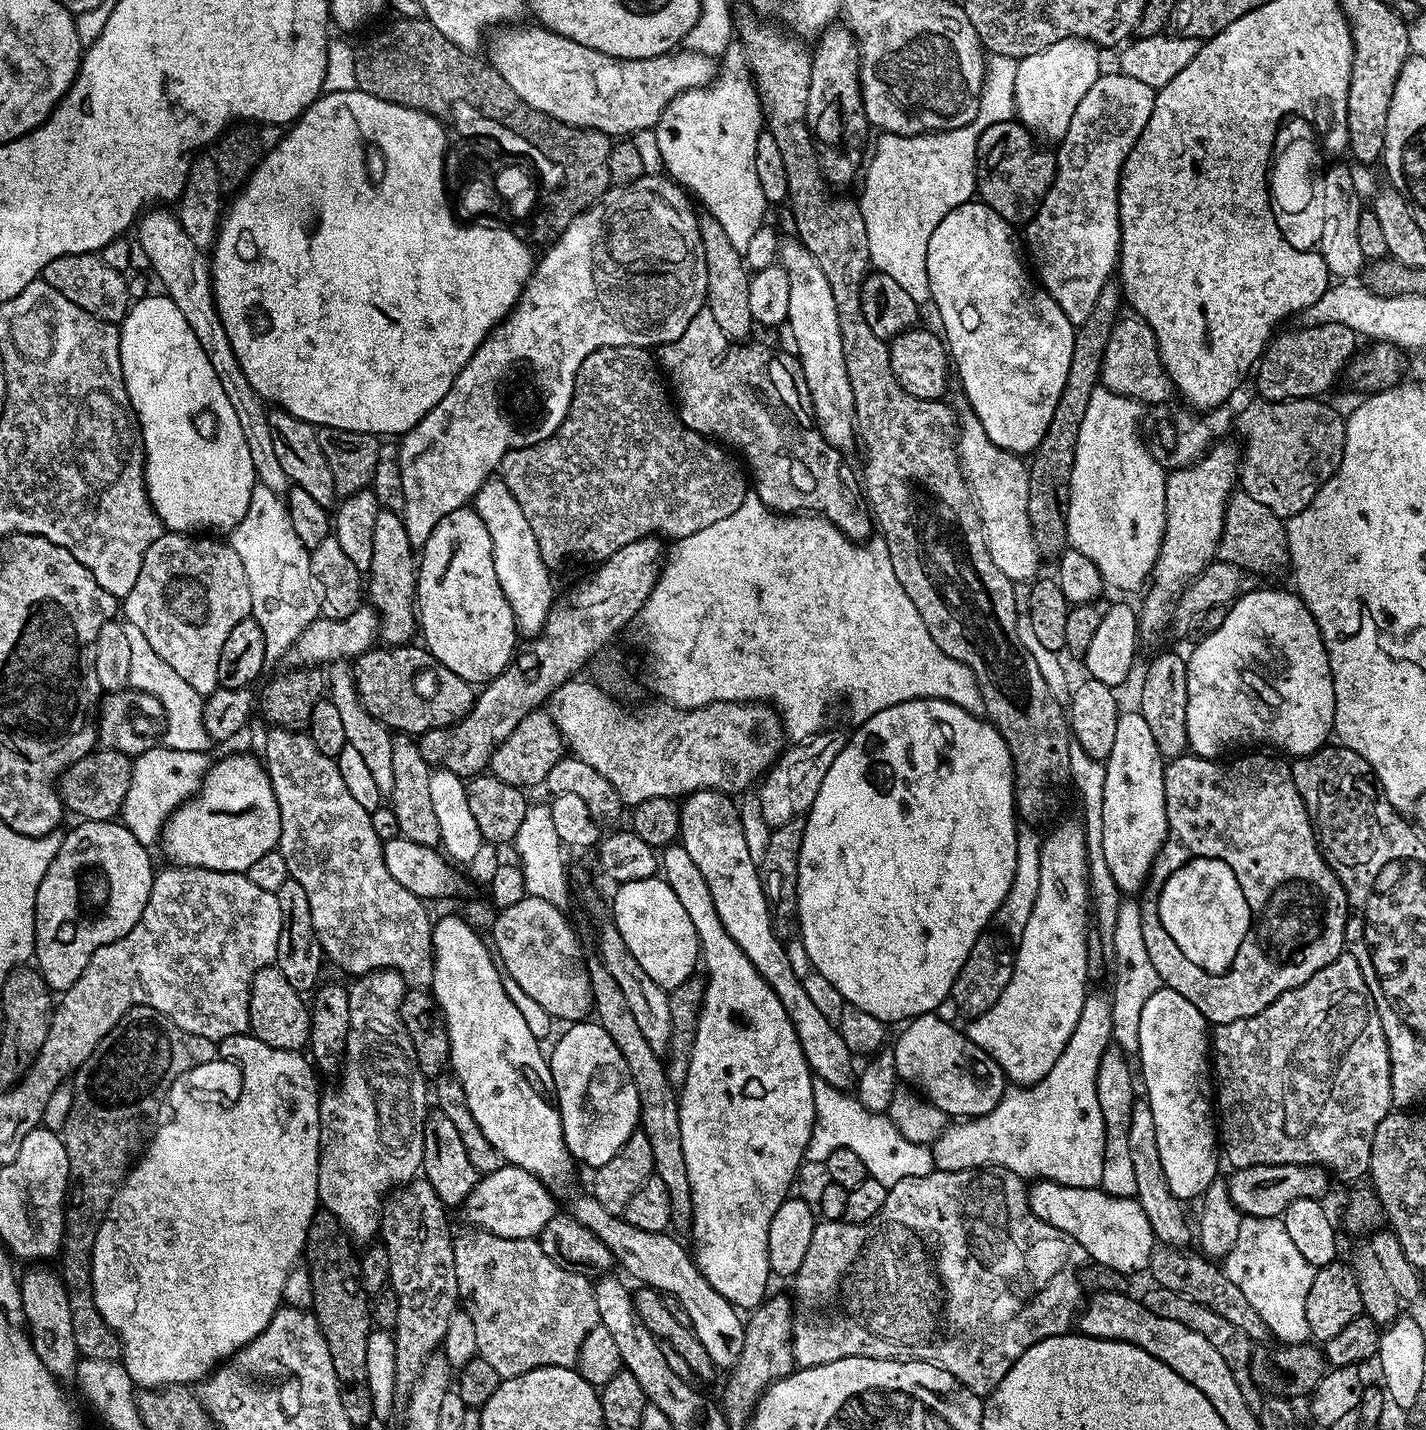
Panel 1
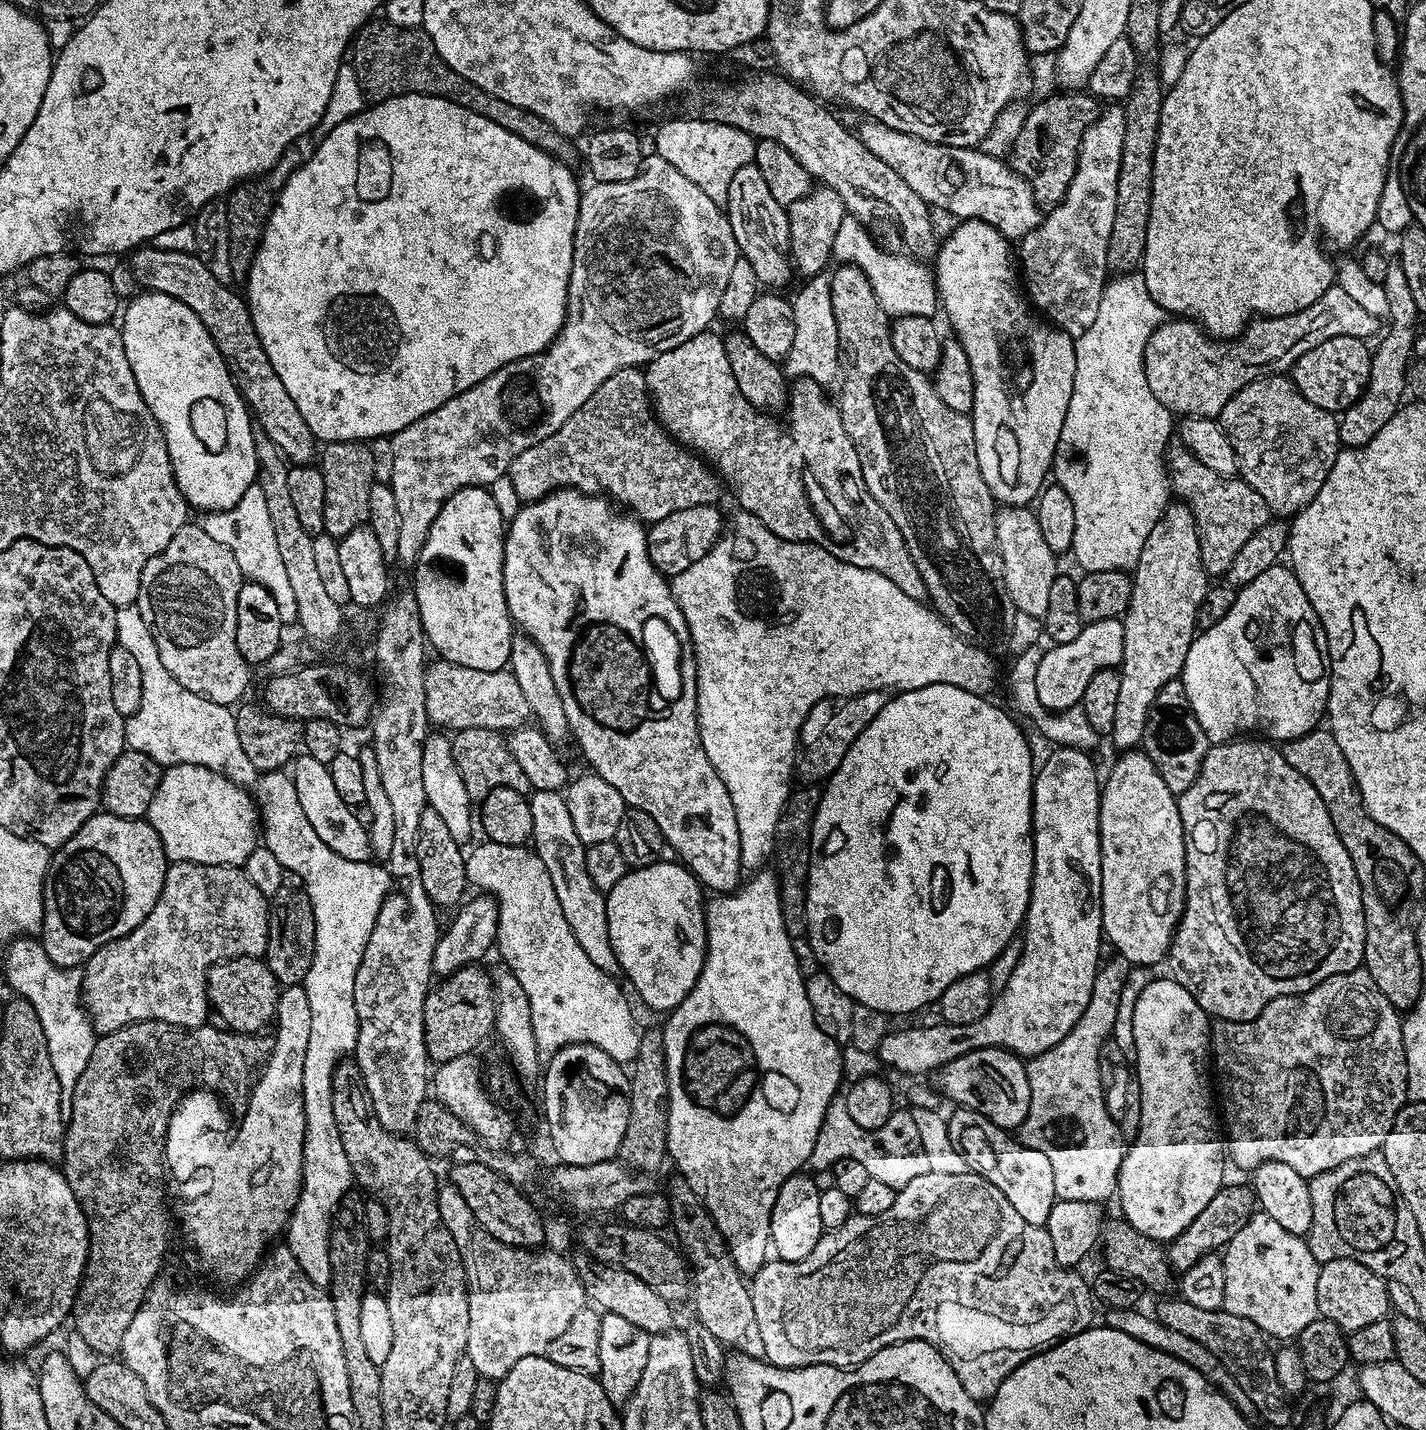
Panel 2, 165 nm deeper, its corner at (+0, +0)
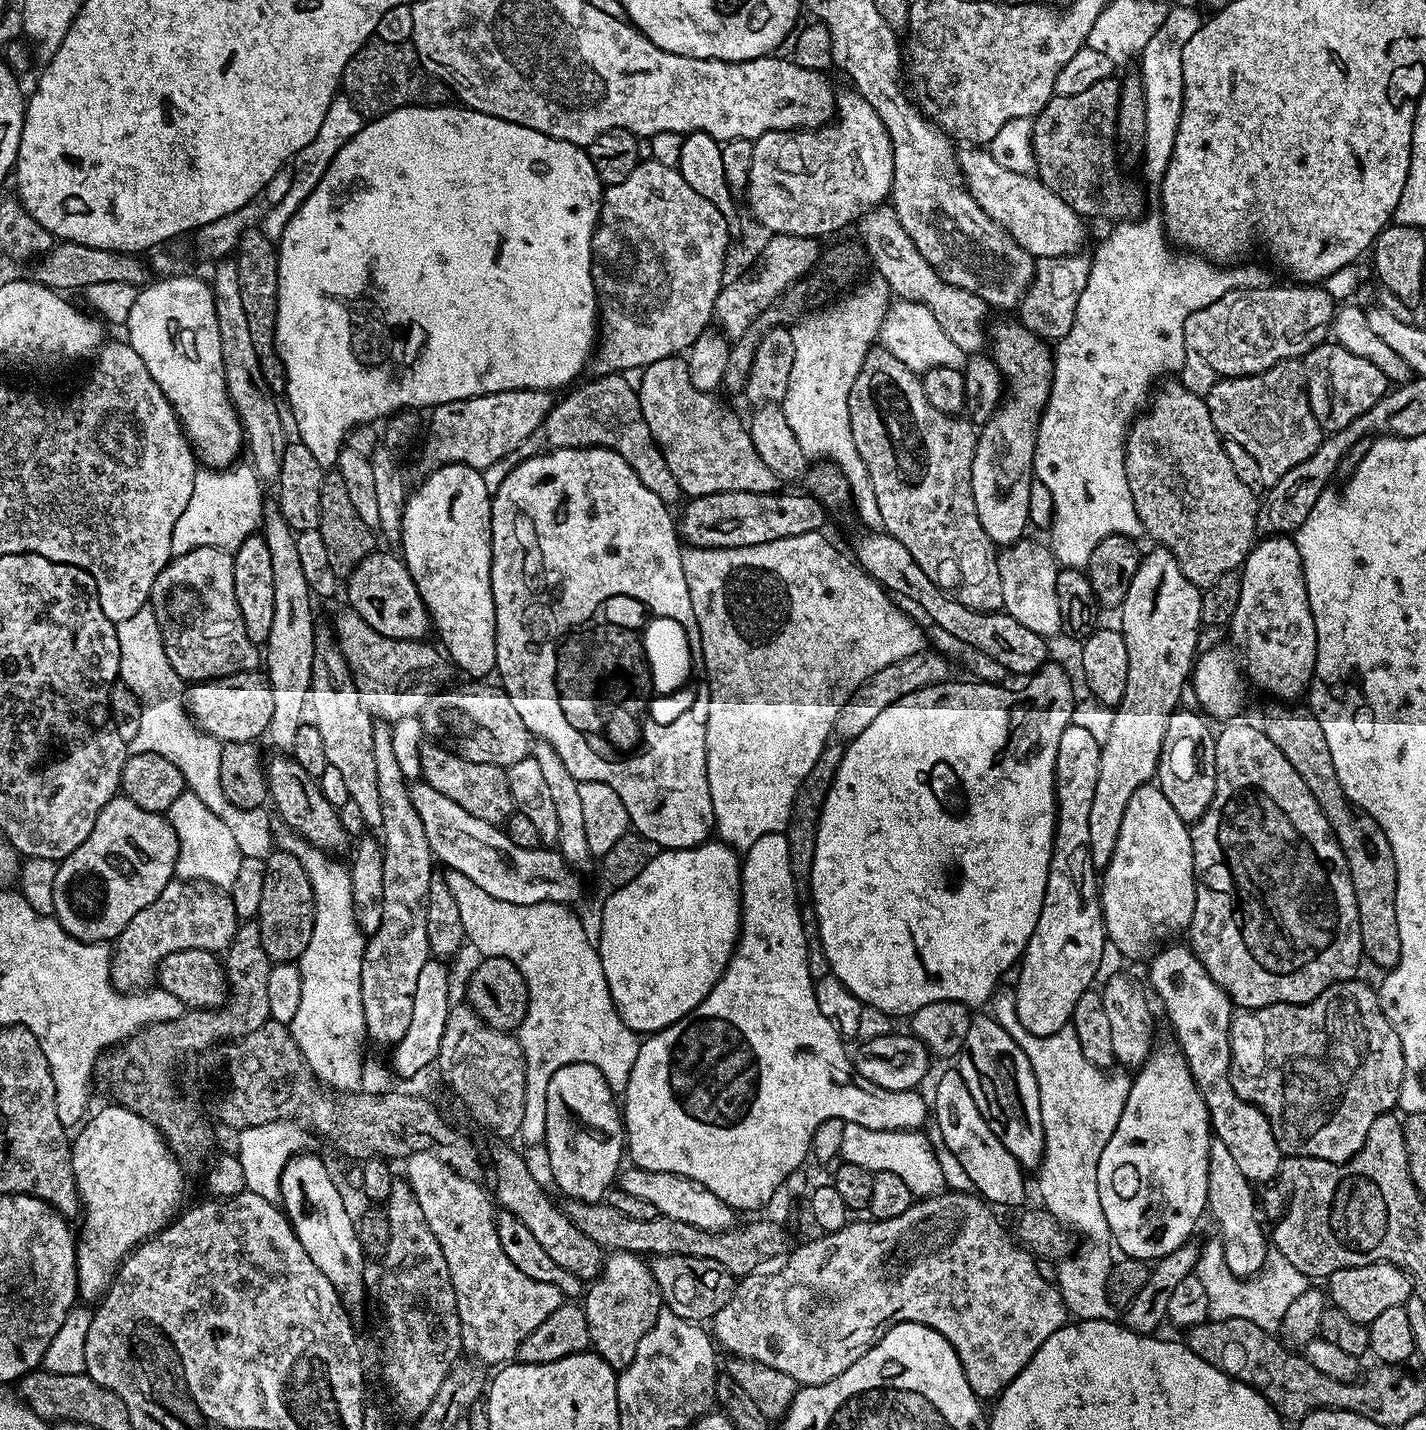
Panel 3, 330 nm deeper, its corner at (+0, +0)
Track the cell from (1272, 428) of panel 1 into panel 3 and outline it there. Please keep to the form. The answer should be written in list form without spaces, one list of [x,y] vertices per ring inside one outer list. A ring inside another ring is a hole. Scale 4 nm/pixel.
[[[1283,360],[1270,366],[1265,372],[1253,376],[1230,376],[1216,383],[1206,393],[1210,418],[1214,418],[1214,426],[1224,440],[1238,442],[1238,446],[1246,449],[1246,454],[1258,462],[1260,484],[1270,486],[1286,474],[1286,470],[1294,470],[1298,462],[1306,462],[1314,450],[1318,450],[1322,439],[1322,429],[1314,418],[1312,407],[1308,401],[1308,384],[1304,380],[1304,366],[1300,360]]]

